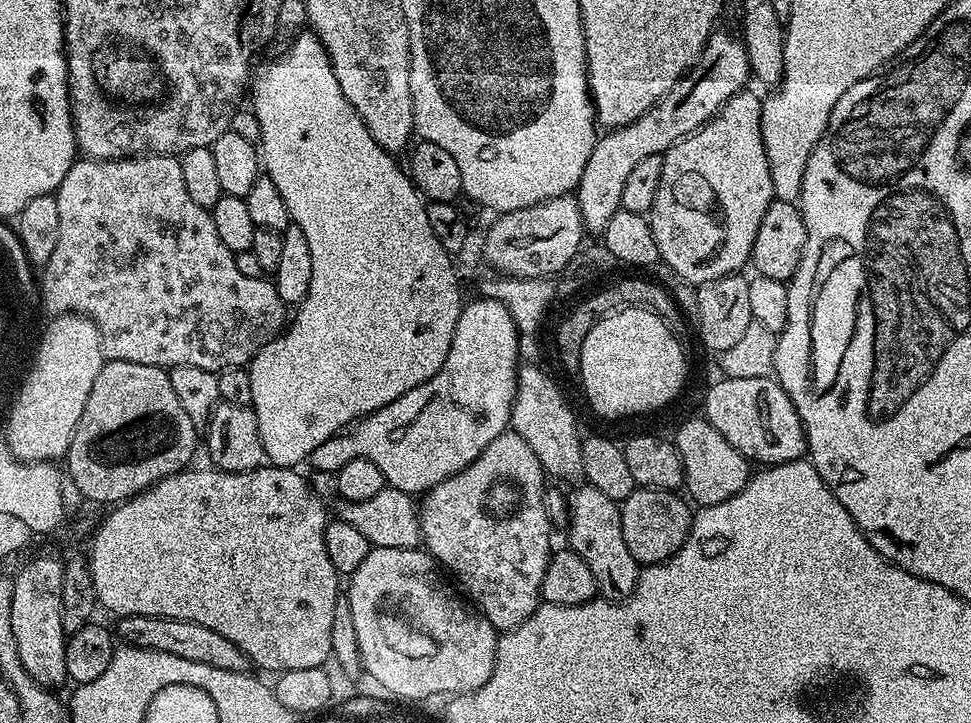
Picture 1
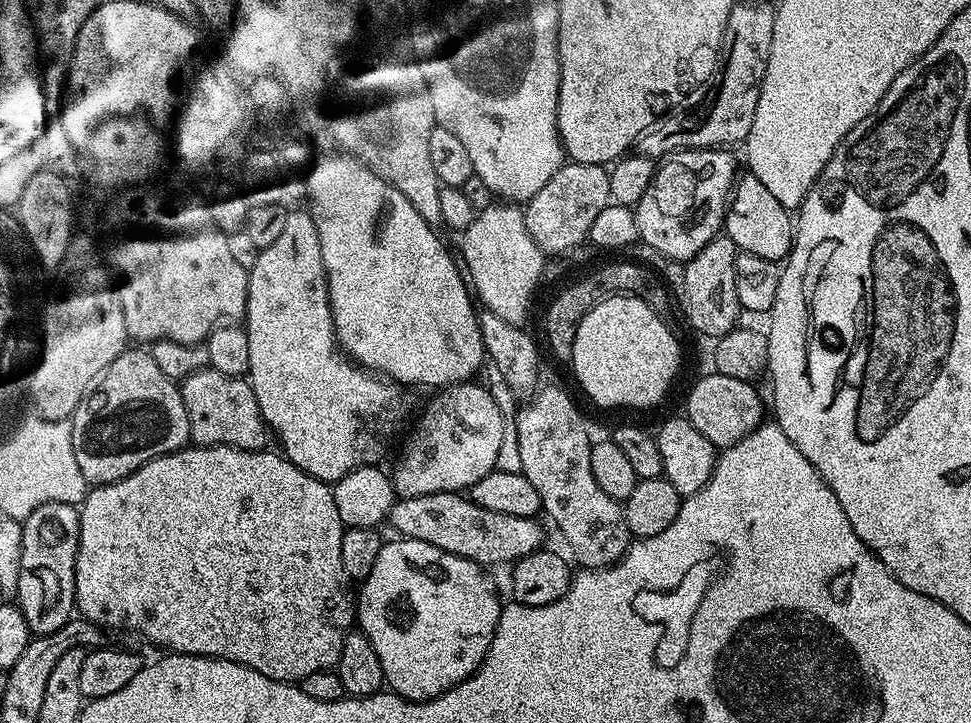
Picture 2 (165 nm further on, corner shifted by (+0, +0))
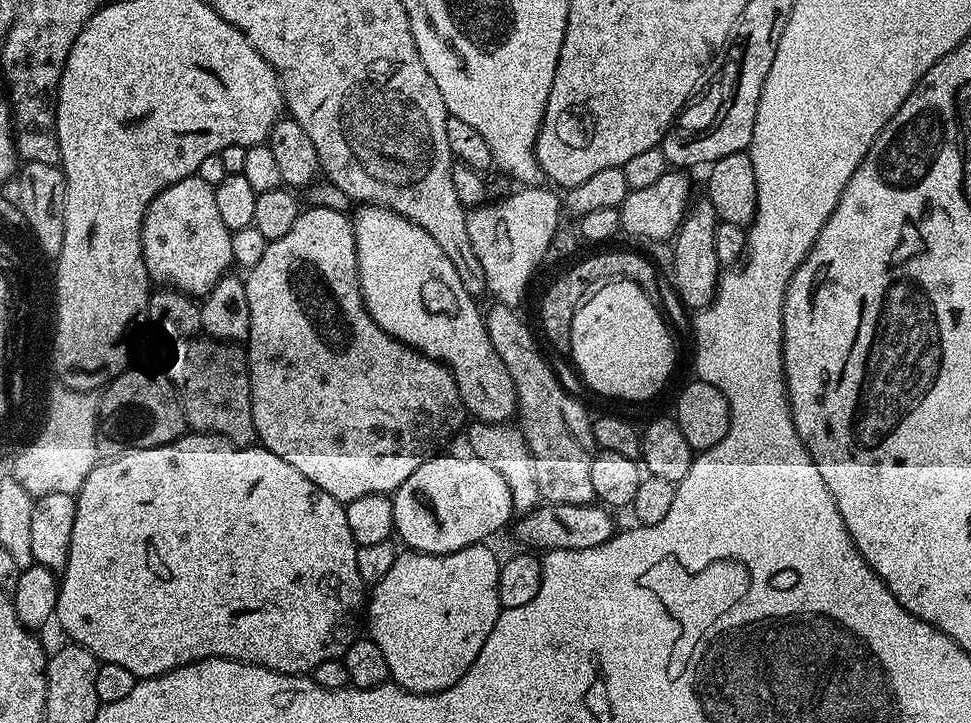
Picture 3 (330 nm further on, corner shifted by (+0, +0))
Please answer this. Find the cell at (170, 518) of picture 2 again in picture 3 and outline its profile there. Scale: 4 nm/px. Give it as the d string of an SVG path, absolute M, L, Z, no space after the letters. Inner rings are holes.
M185 434L180 439L170 442L166 446L154 446L142 450L126 450L122 454L97 462L94 470L82 482L80 491L76 493L76 513L74 514L74 530L70 530L70 554L66 566L62 569L62 579L59 581L60 593L56 599L55 615L61 623L65 637L79 648L84 648L97 661L114 666L126 666L130 674L138 678L149 676L160 676L164 672L172 672L181 668L183 664L192 664L196 660L210 660L219 658L221 660L239 660L248 666L259 666L268 668L273 674L285 676L299 676L311 674L316 667L327 660L338 660L348 653L348 647L361 635L362 617L366 612L366 585L362 582L362 574L358 574L358 545L354 542L354 534L350 534L350 526L346 523L346 510L339 500L334 499L330 494L323 492L306 474L294 470L290 462L282 462L278 454L263 446L237 446L221 437L211 434Z

